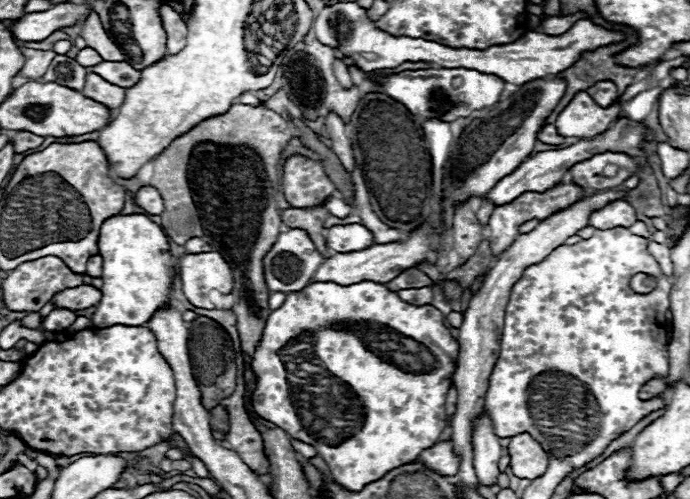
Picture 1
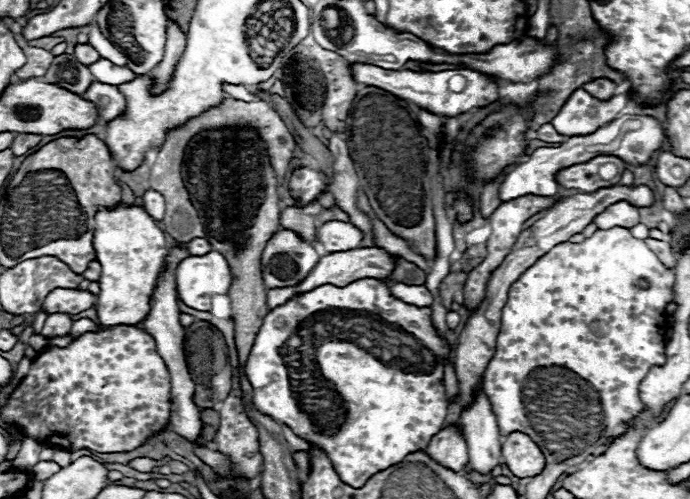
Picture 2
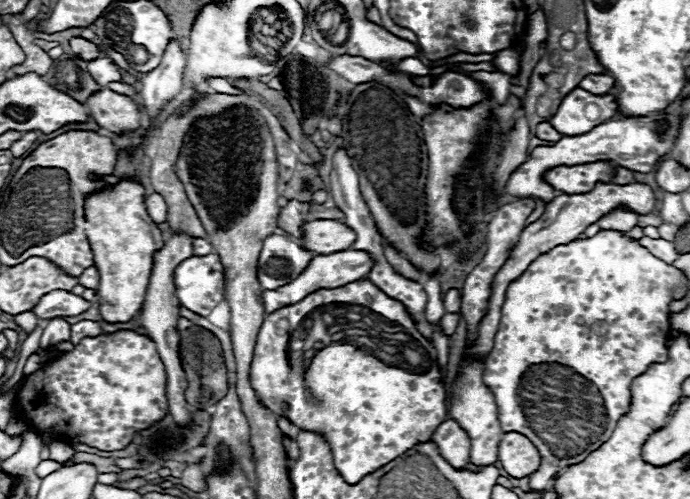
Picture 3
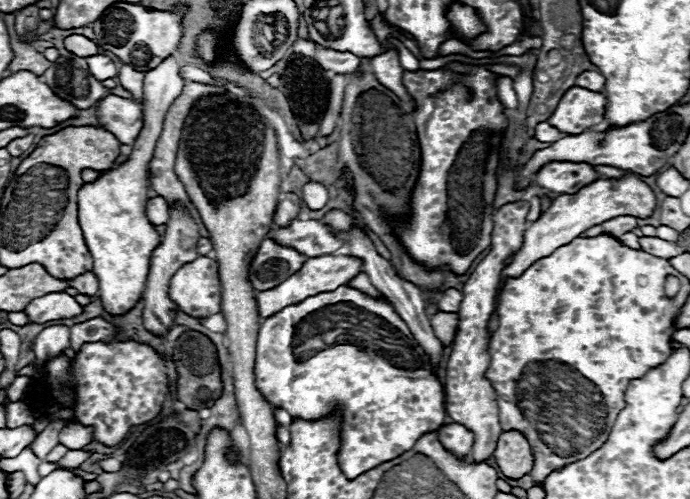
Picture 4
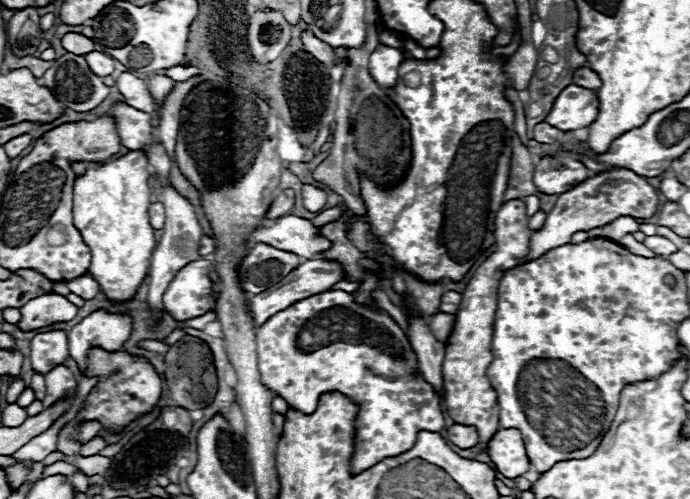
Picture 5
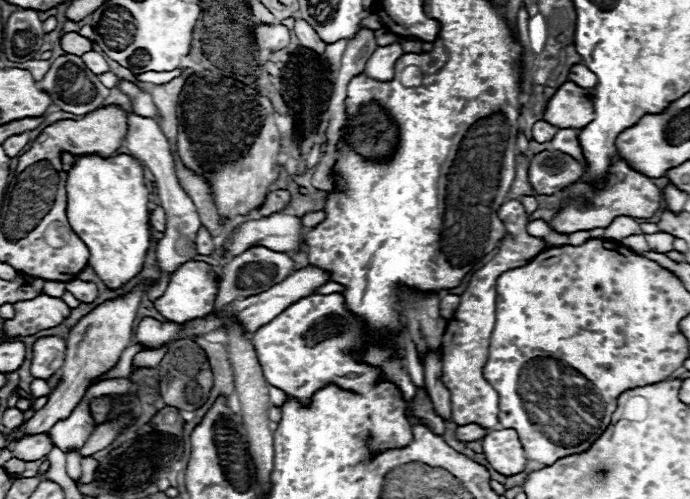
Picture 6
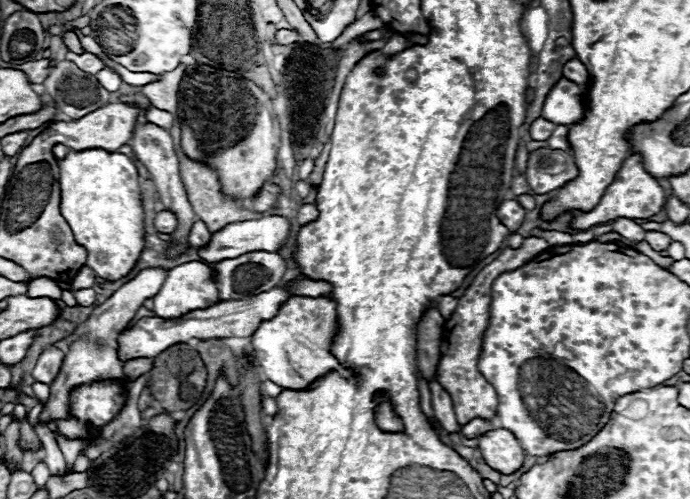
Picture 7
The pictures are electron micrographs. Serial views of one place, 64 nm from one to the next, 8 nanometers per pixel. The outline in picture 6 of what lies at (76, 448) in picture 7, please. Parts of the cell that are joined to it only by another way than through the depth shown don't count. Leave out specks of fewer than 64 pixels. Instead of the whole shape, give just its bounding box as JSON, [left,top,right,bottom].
[66,454,82,482]

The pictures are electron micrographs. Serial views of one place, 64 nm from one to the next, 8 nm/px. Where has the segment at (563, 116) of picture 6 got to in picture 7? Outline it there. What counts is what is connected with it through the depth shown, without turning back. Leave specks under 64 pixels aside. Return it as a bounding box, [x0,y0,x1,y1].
[542,78,586,126]

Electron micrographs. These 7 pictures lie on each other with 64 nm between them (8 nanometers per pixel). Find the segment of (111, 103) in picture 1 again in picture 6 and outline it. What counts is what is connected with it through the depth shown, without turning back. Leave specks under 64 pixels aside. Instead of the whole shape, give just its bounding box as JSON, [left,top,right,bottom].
[124,110,200,302]

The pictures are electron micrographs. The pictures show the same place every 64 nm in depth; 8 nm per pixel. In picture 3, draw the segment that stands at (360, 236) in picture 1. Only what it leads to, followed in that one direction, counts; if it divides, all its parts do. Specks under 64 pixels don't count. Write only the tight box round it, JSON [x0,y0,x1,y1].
[306,220,356,252]

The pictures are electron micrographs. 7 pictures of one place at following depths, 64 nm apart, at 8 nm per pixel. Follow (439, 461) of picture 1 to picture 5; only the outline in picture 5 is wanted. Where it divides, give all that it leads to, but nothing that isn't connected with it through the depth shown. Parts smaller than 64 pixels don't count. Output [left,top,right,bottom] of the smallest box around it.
[448,424,478,450]

